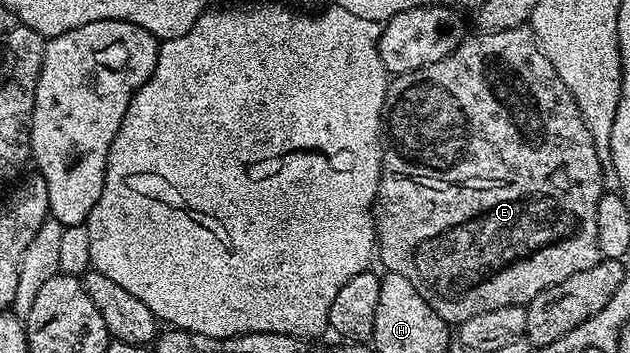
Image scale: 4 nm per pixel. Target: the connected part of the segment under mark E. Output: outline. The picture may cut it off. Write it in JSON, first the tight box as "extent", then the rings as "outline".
{"extent":[373,26,605,326],"outline":[[[524,26],[511,30],[497,30],[496,32],[476,31],[474,35],[464,38],[457,46],[457,50],[453,50],[448,56],[441,58],[441,62],[429,62],[429,66],[421,66],[421,70],[413,70],[395,76],[388,83],[387,93],[383,99],[383,124],[385,125],[385,139],[381,144],[383,166],[379,173],[379,195],[375,197],[373,205],[378,263],[380,260],[387,272],[396,272],[401,274],[401,278],[409,278],[409,282],[413,282],[417,294],[421,294],[421,298],[425,298],[425,302],[429,302],[429,306],[433,306],[435,313],[451,326],[464,324],[469,318],[473,318],[473,314],[485,314],[489,310],[497,310],[501,306],[513,306],[514,304],[526,306],[531,303],[533,298],[537,298],[537,294],[541,294],[541,290],[545,290],[557,282],[565,282],[565,278],[569,278],[581,270],[589,270],[589,266],[599,263],[601,259],[597,246],[597,202],[605,191],[605,185],[603,185],[605,169],[597,158],[597,146],[593,146],[593,134],[589,134],[589,126],[585,126],[585,118],[581,118],[581,110],[577,106],[573,94],[569,94],[569,86],[565,86],[565,82],[561,82],[557,70],[553,70],[553,62],[549,62],[549,58],[545,58],[545,54],[530,27]]]}

